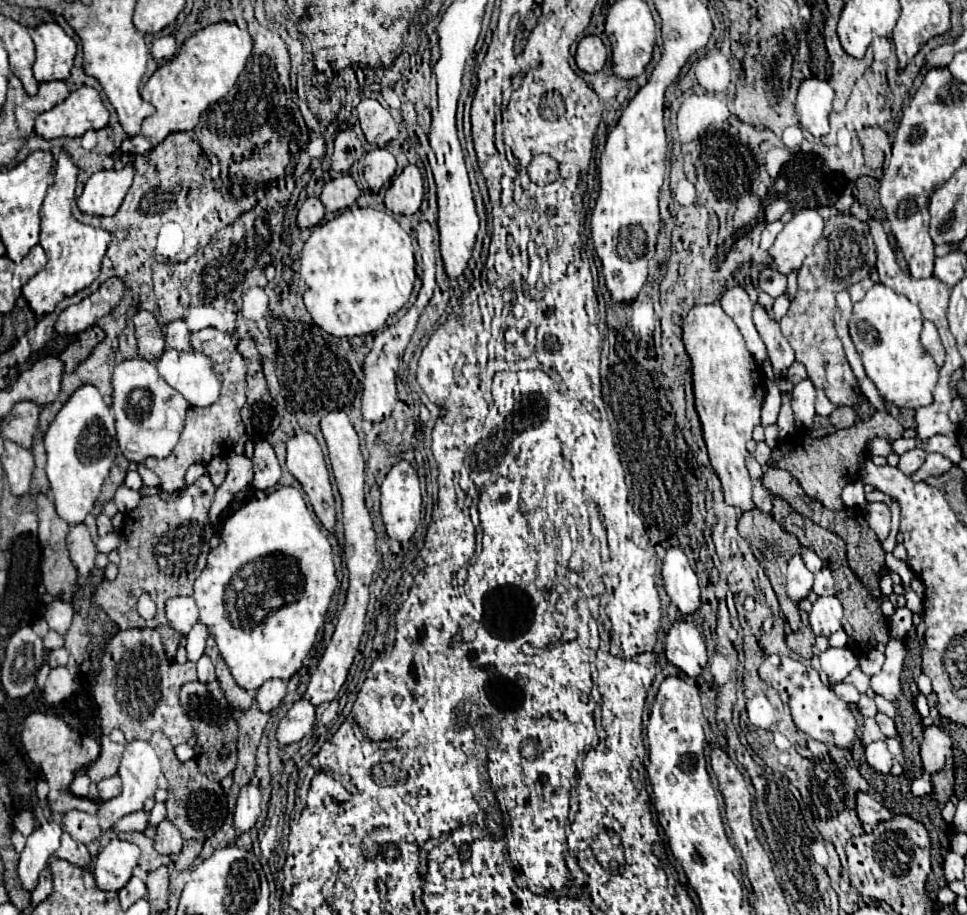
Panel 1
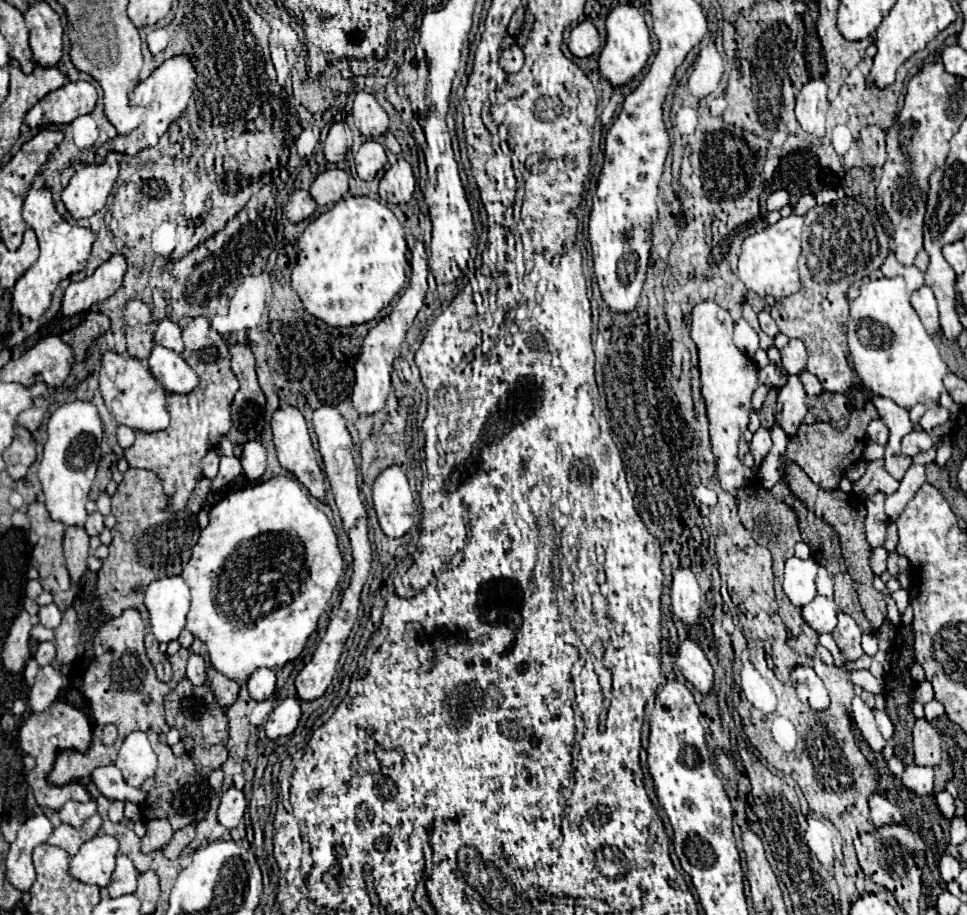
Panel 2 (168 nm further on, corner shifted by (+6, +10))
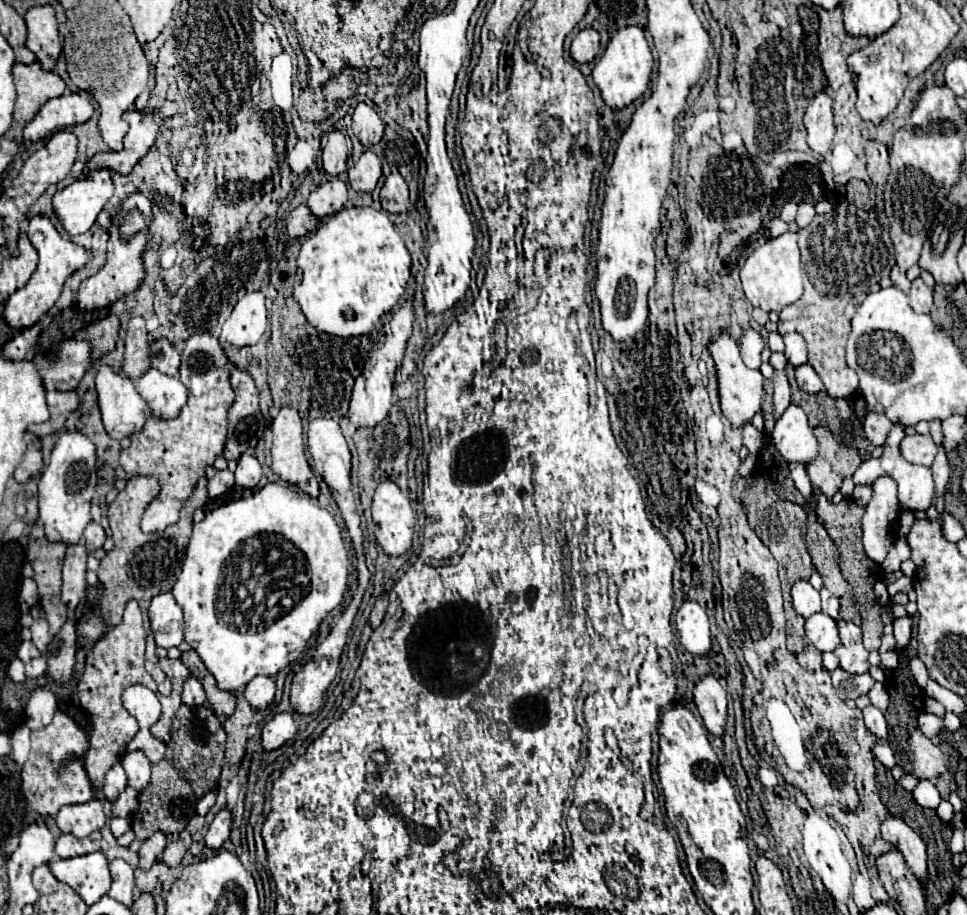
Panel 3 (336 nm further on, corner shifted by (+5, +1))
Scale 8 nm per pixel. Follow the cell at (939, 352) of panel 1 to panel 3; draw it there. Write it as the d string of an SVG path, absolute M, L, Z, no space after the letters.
M921 278L913 280L911 284L911 292L909 292L909 300L911 300L911 308L919 314L929 314L933 308L933 290L929 290L925 286L925 282Z

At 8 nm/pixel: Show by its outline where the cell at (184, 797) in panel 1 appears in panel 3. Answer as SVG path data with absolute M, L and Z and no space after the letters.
M161 760L153 764L153 774L149 786L139 794L139 810L133 814L131 826L139 840L147 840L155 830L163 832L167 840L177 840L179 834L185 830L189 820L195 816L197 796L193 794L193 788L187 780L181 778L181 772L169 762Z

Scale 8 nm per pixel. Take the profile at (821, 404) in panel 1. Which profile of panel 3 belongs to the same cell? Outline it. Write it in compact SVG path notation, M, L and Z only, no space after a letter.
M809 364L799 366L799 368L795 370L795 378L797 378L797 384L799 384L799 388L801 388L803 392L817 394L817 392L823 390L823 382L821 382L821 378L817 376L817 372L815 372Z

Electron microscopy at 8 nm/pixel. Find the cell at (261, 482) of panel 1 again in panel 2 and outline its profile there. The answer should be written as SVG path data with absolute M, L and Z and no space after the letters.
M248 441L242 449L242 457L240 457L240 463L242 463L242 469L244 469L244 475L248 479L258 479L264 469L266 469L266 451L264 447L260 445L260 441Z

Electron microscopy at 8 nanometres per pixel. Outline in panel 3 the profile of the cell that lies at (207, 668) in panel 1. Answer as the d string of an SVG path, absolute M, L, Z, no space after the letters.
M189 676L187 682L183 684L183 702L187 706L201 706L205 704L205 690L203 690L203 684L195 678L195 676Z

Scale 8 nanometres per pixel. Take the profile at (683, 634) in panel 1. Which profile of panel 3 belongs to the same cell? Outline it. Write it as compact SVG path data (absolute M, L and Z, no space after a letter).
M711 674L699 678L693 688L693 698L707 730L715 736L723 736L727 716L727 692L719 684L719 680Z

